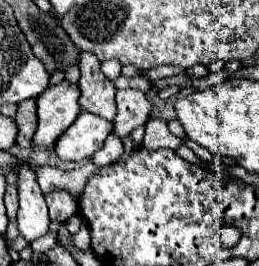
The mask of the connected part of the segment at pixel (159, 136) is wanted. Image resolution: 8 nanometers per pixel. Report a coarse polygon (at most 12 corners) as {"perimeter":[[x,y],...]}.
{"perimeter":[[150,116],[142,146],[148,150],[180,148],[162,118]]}

